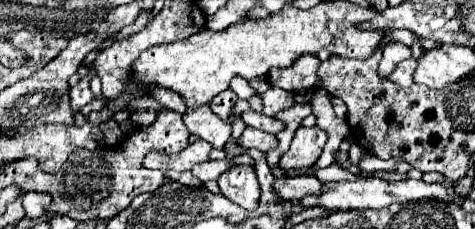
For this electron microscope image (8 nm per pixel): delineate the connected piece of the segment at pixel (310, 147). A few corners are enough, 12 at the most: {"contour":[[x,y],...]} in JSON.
{"contour":[[299,127],[281,169],[309,169],[327,143],[319,127]]}

